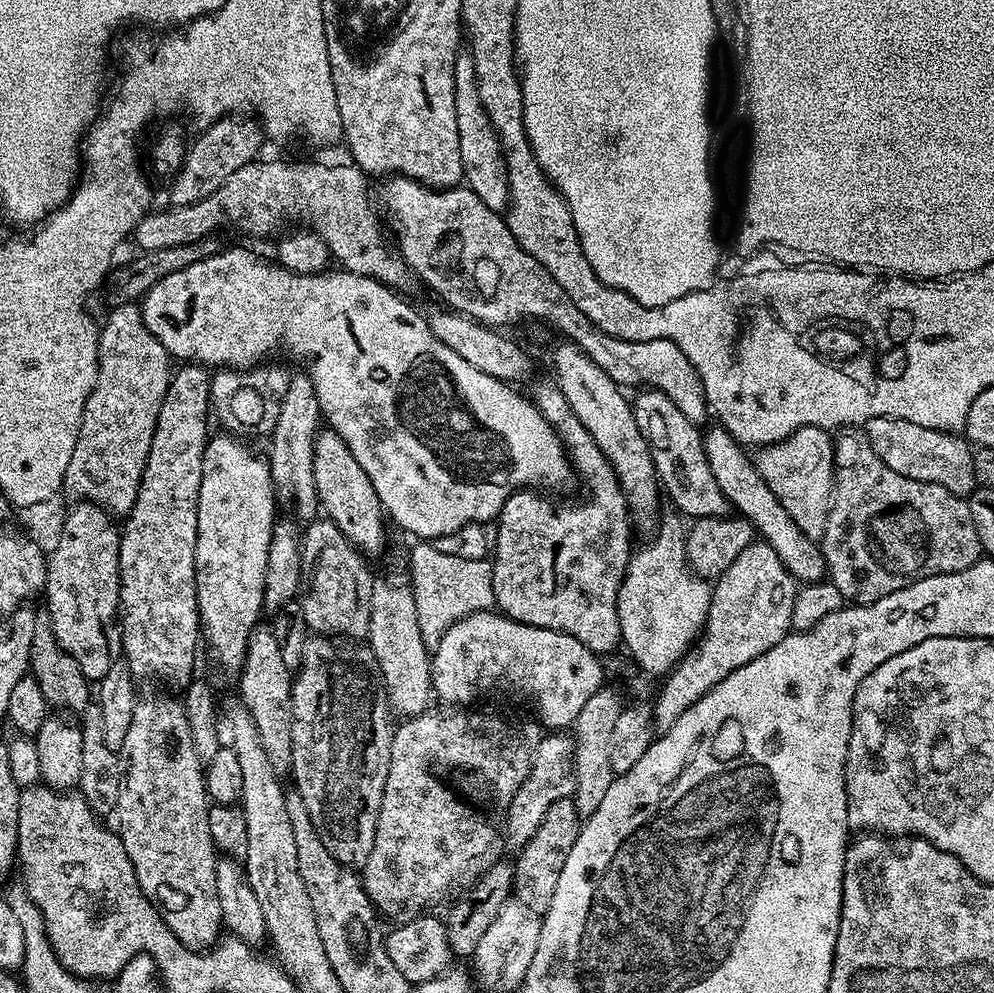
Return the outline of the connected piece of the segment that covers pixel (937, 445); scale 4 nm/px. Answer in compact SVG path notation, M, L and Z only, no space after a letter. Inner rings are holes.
M875 416L866 422L866 435L870 446L890 470L902 474L906 478L914 478L918 482L930 482L950 490L955 496L969 497L976 491L976 458L973 445L963 435L956 432L943 432L930 426L918 426L918 422L899 420L893 416Z

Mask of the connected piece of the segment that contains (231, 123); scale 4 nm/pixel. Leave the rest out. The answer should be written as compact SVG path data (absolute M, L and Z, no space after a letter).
M224 117L216 120L200 134L201 137L193 144L188 154L185 153L182 165L177 169L179 172L170 186L168 202L171 207L192 205L201 198L208 197L213 190L224 184L230 174L259 155L260 144L264 142L263 133L255 123L252 125L244 120L247 119Z

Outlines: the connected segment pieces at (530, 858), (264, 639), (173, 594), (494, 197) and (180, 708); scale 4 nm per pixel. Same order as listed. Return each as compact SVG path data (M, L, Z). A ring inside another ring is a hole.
M568 798L558 800L549 806L537 832L523 845L514 863L514 892L530 910L541 914L548 911L550 898L554 898L554 889L558 886L558 874L562 874L562 866L566 866L566 854L570 854L574 846L577 831L576 805Z
M264 626L257 627L248 643L248 653L244 659L244 667L238 674L240 679L240 696L243 707L247 708L254 726L258 730L258 738L270 758L270 762L277 770L284 770L292 762L292 682L294 679L293 669L286 666L282 658L280 641L272 630Z
M184 362L171 373L169 388L162 399L161 410L158 412L156 429L153 432L153 441L150 442L149 457L146 458L144 476L141 478L140 489L137 492L136 504L126 516L124 526L120 532L120 605L122 609L122 653L123 659L130 666L133 677L140 680L157 680L160 684L169 684L172 688L183 690L192 683L192 663L196 660L196 643L202 640L202 625L200 622L200 607L196 604L196 535L198 534L198 490L202 486L202 458L204 447L210 439L208 432L208 412L210 416L210 372L205 365L199 362Z
M462 54L456 57L456 117L458 118L458 138L464 167L464 180L470 192L478 195L486 206L502 210L508 203L508 169L504 163L504 152L494 127L493 117L488 117L485 101L470 94L470 69L468 59Z
M177 697L137 699L122 763L124 784L115 815L120 816L118 835L134 866L138 886L186 947L211 949L221 939L224 922L216 881L218 853L210 838L205 771L194 754L190 722L186 722L183 703Z

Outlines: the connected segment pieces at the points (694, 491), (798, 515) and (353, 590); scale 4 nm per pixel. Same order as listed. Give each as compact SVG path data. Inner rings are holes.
M657 390L644 391L646 392L634 400L632 409L638 426L647 436L648 443L652 445L653 459L663 489L667 493L672 492L673 502L681 508L679 511L685 517L725 515L729 511L730 503L726 494L719 488L707 460L701 429L692 423L667 394Z
M813 424L795 428L784 440L761 447L758 469L775 491L781 504L809 537L819 537L824 530L828 511L832 508L832 489L836 486L836 449L825 429Z
M316 518L311 521L309 528L302 532L302 551L306 565L306 587L298 608L304 613L305 622L313 633L329 638L347 638L352 642L360 642L367 637L372 613L372 586L374 575L368 569L369 561L363 552L357 550L354 542L342 534L342 530L327 518Z

